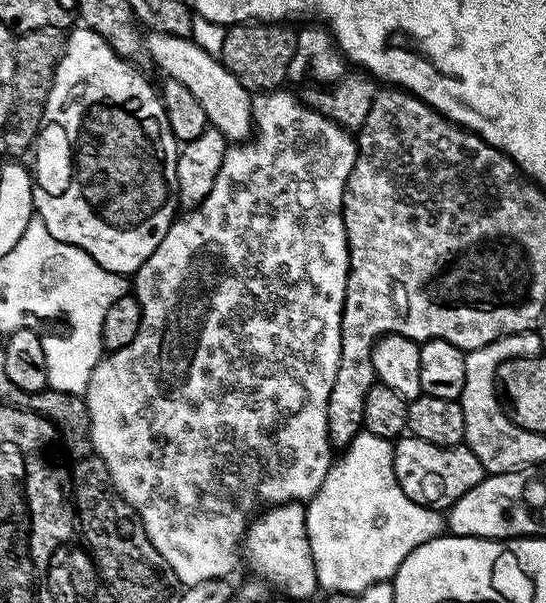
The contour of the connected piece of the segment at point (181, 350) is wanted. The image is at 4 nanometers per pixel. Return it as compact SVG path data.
M285 91L258 92L253 96L252 131L255 135L248 142L237 142L226 147L223 166L219 166L219 175L215 178L215 186L211 186L211 194L207 194L207 198L203 198L203 202L197 208L186 211L185 217L182 215L180 218L174 219L173 225L163 238L163 242L159 242L159 246L155 246L155 254L151 254L151 258L147 258L147 262L143 262L143 266L135 273L135 295L141 307L139 334L135 334L135 342L131 342L131 346L123 346L123 350L102 355L101 361L98 362L91 374L91 382L83 394L85 405L89 407L89 441L93 444L94 452L103 457L118 492L139 514L139 518L147 530L147 538L151 538L155 550L159 550L159 554L163 554L163 558L171 566L171 570L175 570L178 581L185 586L207 584L232 577L233 567L239 564L239 549L242 547L247 527L245 515L249 511L253 511L253 514L260 513L266 506L274 504L308 502L323 485L323 480L335 460L335 449L329 442L329 431L327 430L327 402L331 398L331 386L335 386L335 374L339 370L339 354L341 353L341 319L347 294L347 278L349 277L349 243L347 242L341 208L343 207L343 194L347 186L347 178L351 174L351 166L355 166L357 141L346 129L340 128L323 114L307 107L301 101L300 95L293 93L292 96L291 93Z

